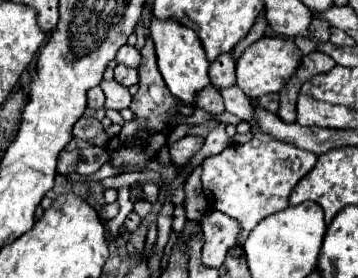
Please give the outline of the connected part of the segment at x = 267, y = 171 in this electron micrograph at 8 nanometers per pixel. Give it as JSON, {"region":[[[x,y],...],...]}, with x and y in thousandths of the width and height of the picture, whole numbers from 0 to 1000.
{"region":[[[662,306],[620,327],[612,320],[612,331],[623,345],[628,396],[698,446],[707,496],[684,518],[651,518],[606,561],[573,568],[561,669],[567,698],[584,719],[584,755],[640,770],[640,784],[656,784],[668,799],[673,842],[662,849],[651,892],[679,892],[684,856],[735,784],[807,741],[813,683],[880,597],[885,561],[729,475],[707,417],[701,356]]]}

